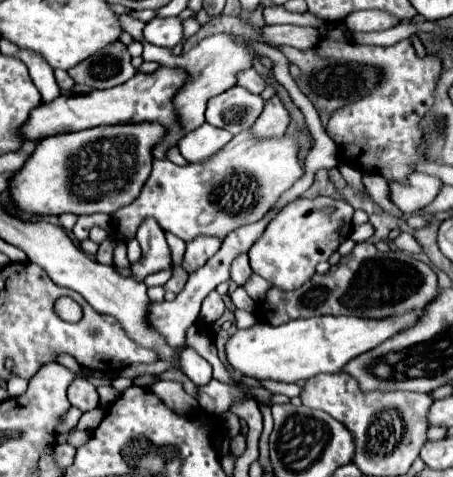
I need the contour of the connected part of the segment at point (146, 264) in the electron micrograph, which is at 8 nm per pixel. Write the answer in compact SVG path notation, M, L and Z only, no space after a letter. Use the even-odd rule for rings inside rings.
M144 220L138 228L136 240L140 242L142 258L130 266L134 272L134 280L144 280L148 274L172 266L172 252L164 238L164 230L156 220Z

